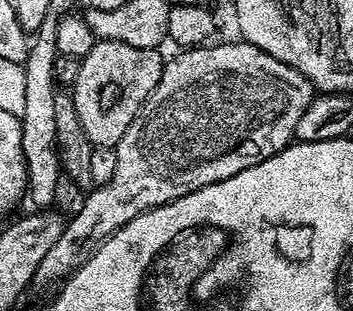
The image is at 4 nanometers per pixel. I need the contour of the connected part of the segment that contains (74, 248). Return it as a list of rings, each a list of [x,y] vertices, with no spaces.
[[[215,41],[210,45],[180,50],[178,53],[175,53],[179,55],[173,56],[172,59],[168,58],[164,62],[161,81],[157,81],[153,93],[149,93],[145,105],[141,105],[137,117],[133,117],[129,129],[125,129],[125,137],[121,137],[121,141],[115,147],[117,166],[113,169],[113,177],[109,177],[109,181],[98,184],[94,189],[88,190],[81,211],[66,220],[61,237],[57,237],[57,241],[50,247],[49,253],[45,253],[41,265],[37,265],[33,280],[36,288],[38,286],[52,286],[51,288],[54,288],[60,281],[70,279],[79,270],[79,266],[89,255],[97,250],[101,243],[108,239],[110,235],[115,234],[117,229],[121,229],[129,221],[133,221],[133,217],[137,217],[154,207],[160,207],[166,203],[177,201],[189,193],[197,193],[197,189],[205,189],[205,185],[213,185],[214,183],[225,181],[225,177],[233,177],[233,173],[241,173],[241,169],[253,169],[253,165],[257,165],[261,161],[273,157],[278,151],[283,151],[291,146],[295,139],[297,121],[300,120],[305,109],[309,108],[313,98],[313,88],[309,80],[301,73],[297,73],[297,69],[293,69],[289,65],[277,61],[277,57],[273,57],[269,53],[257,49],[257,45],[246,41],[238,41],[239,43],[219,42]]]

